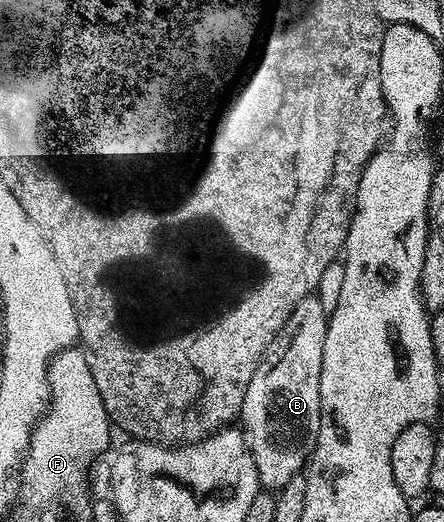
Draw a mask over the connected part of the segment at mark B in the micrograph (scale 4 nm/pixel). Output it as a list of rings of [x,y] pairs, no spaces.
[[[307,296],[298,301],[294,306],[294,311],[275,336],[270,349],[266,351],[265,361],[259,365],[248,384],[240,422],[243,422],[241,425],[248,435],[248,445],[250,453],[254,455],[254,463],[258,465],[258,481],[267,491],[277,492],[284,484],[288,484],[288,480],[292,480],[292,476],[303,473],[306,463],[314,453],[314,445],[322,423],[320,368],[324,360],[327,321],[328,312],[321,306],[318,297]]]

